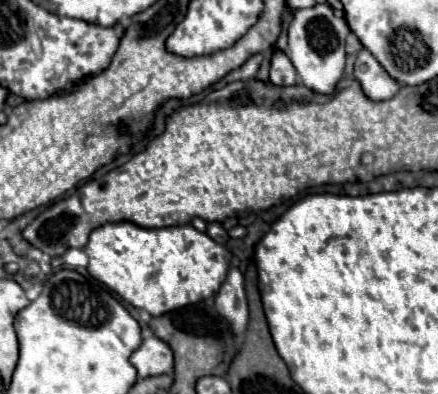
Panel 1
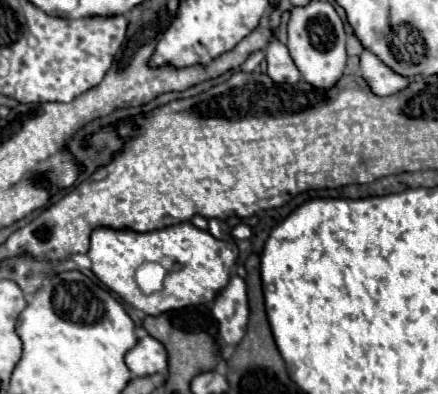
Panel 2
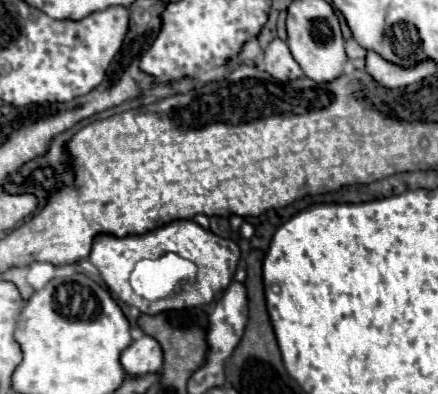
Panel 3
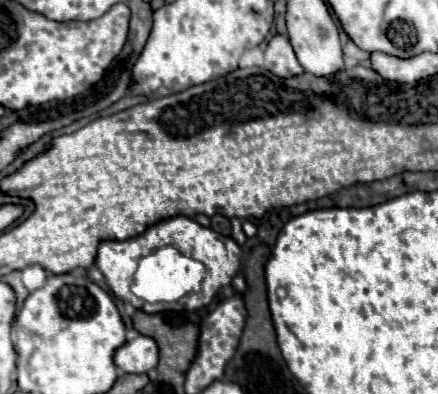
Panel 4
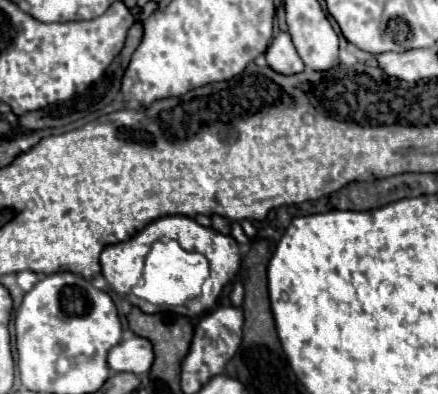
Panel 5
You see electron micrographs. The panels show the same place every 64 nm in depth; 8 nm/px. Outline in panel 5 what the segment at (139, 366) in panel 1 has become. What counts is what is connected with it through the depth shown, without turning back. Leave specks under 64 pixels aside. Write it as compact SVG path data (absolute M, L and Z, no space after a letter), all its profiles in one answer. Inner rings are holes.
M140 336L122 340L108 352L108 366L114 372L144 374L150 370L152 360L154 360L152 344Z

